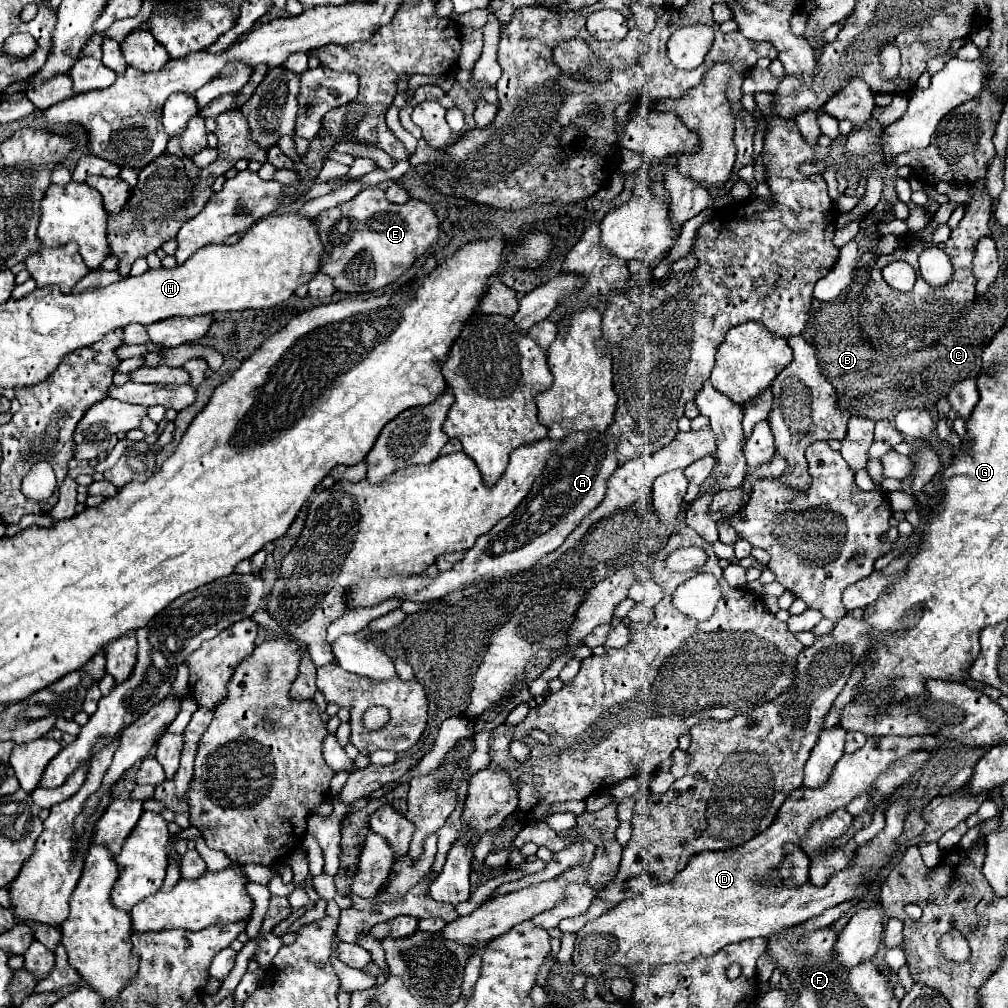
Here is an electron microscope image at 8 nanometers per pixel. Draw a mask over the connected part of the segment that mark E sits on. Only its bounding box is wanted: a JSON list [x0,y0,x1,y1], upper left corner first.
[318,188,438,292]

